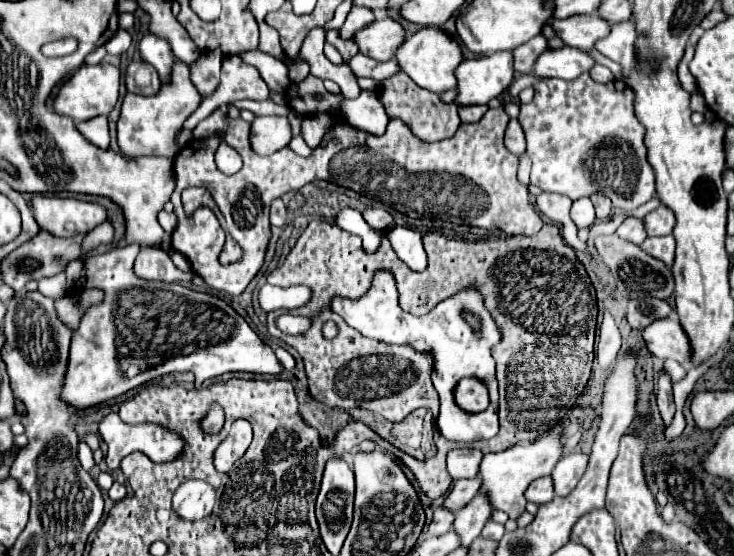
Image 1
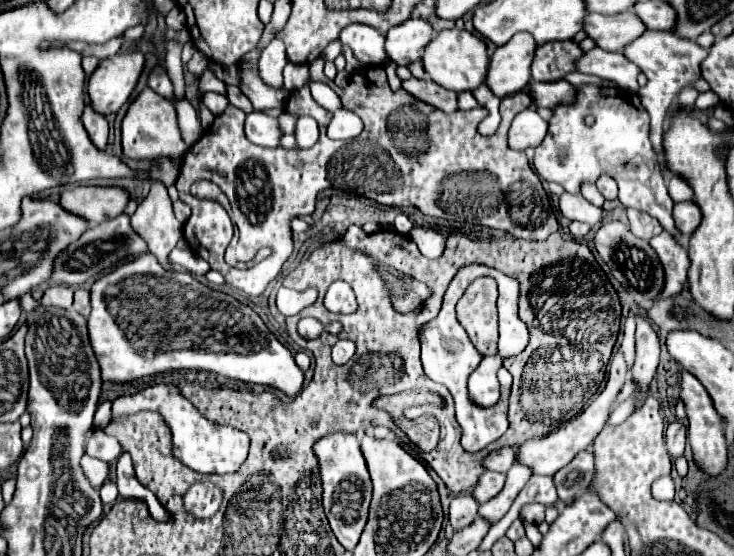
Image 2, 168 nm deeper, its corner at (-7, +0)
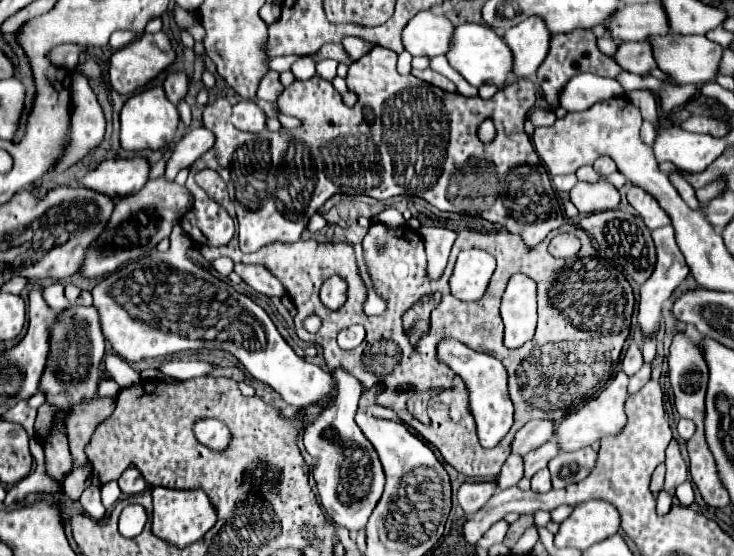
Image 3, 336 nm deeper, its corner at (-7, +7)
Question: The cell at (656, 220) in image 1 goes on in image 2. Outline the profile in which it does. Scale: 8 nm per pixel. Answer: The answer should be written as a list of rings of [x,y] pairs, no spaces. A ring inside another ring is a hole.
[[[686,200],[674,206],[674,220],[678,222],[678,230],[682,230],[684,236],[690,236],[702,222],[702,212],[696,202]]]

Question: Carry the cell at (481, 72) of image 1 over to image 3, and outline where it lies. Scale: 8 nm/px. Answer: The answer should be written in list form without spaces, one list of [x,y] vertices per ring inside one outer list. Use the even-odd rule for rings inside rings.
[[[528,17],[504,35],[506,45],[514,55],[514,75],[534,77],[536,69],[544,61],[550,43],[550,31],[540,17]]]

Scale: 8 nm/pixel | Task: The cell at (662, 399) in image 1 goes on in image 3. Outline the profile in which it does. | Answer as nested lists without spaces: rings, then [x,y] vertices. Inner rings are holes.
[[[676,439],[670,441],[670,447],[666,449],[666,483],[664,483],[664,489],[670,491],[674,495],[674,489],[688,479],[688,467],[680,455],[680,445]]]

